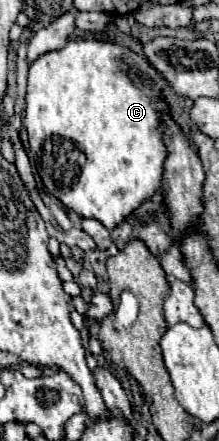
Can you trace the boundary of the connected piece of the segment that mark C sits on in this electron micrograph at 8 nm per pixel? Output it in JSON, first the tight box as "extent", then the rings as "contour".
{"extent":[24,39,166,229],"contour":[[[96,39],[68,41],[64,49],[48,51],[30,63],[24,127],[44,189],[76,215],[94,217],[106,229],[122,223],[162,183],[162,163],[166,159],[158,111],[162,89],[162,75],[146,59],[130,53],[124,45]]]}

